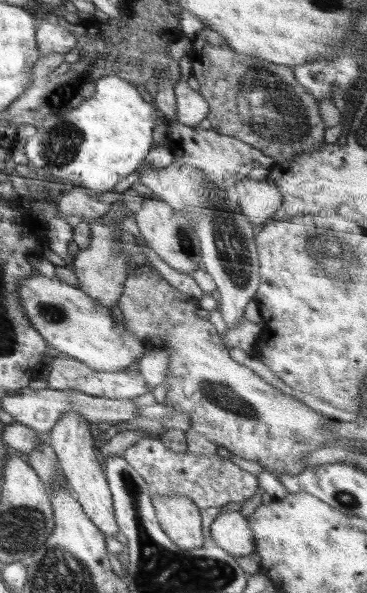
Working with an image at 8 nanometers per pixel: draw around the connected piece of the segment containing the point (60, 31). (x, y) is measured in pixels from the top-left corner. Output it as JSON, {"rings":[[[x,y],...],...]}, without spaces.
{"rings":[[[44,20],[37,27],[37,46],[41,57],[47,54],[67,55],[76,48],[76,39],[65,25],[53,25]]]}

